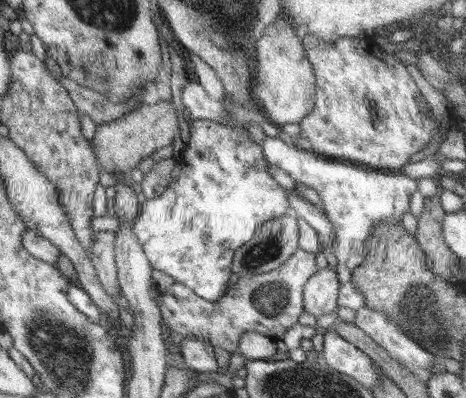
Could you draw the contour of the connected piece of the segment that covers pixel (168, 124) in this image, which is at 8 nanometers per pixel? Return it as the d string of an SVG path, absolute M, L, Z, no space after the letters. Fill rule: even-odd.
M157 102L153 106L139 104L133 112L125 114L123 118L115 122L105 122L99 124L93 136L93 152L99 162L99 168L105 172L131 172L133 168L139 166L143 158L149 158L155 150L165 148L173 144L175 138L179 138L179 116L175 112L175 106L169 102Z

